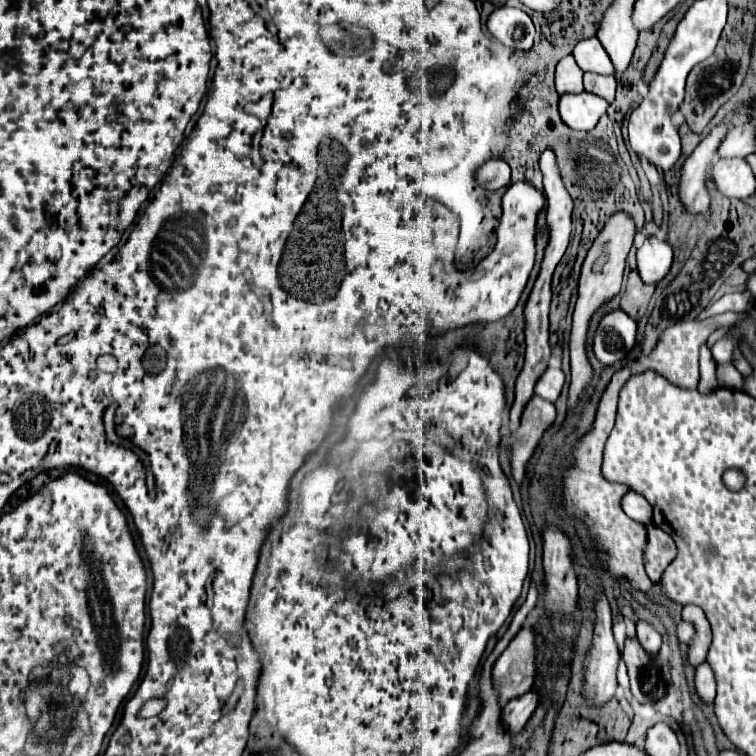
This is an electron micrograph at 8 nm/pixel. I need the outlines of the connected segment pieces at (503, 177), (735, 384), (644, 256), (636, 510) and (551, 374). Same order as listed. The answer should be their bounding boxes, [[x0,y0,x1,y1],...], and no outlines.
[[476,160,510,190],[718,364,744,390],[638,236,672,284],[622,492,652,526],[536,368,564,402]]

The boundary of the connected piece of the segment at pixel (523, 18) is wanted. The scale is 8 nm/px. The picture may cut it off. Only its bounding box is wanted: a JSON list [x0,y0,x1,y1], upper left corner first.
[488,8,534,50]

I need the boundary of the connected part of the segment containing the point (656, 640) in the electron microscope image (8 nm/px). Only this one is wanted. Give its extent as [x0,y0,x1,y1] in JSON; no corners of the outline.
[636,622,660,654]

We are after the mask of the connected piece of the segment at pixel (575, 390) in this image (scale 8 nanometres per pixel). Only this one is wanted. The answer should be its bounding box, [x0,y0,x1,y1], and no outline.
[568,212,636,416]

